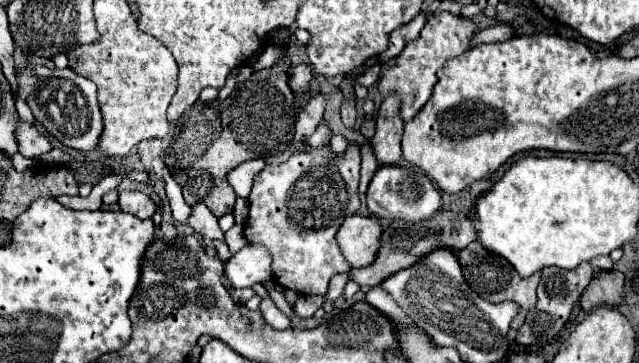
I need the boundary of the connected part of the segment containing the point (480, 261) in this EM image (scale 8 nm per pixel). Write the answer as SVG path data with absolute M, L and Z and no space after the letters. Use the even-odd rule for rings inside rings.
M478 240L472 242L470 246L466 246L464 250L456 252L456 256L458 256L458 262L462 266L464 280L486 302L500 304L500 302L510 300L510 302L516 302L520 306L520 310L524 310L524 314L534 308L534 304L536 304L536 286L540 282L540 272L532 274L530 278L520 278L518 272L514 270L514 266L510 266L510 262L506 262L506 258L502 258L498 254L490 254Z

